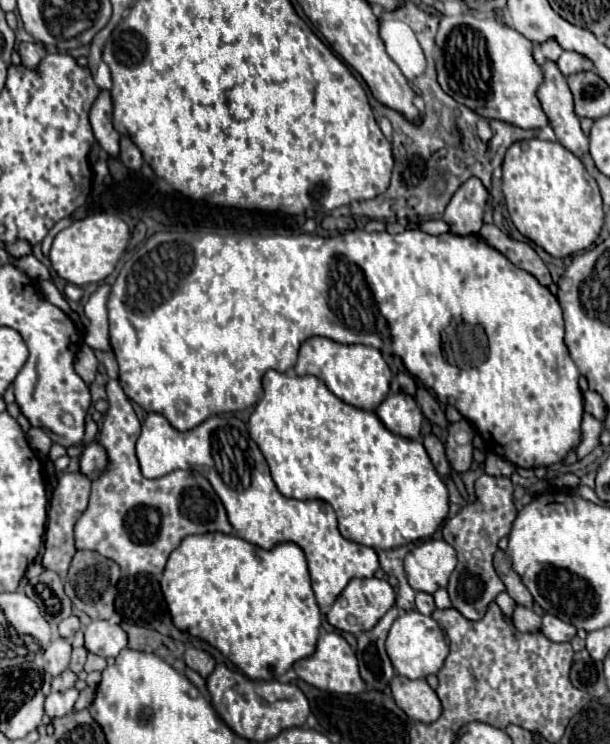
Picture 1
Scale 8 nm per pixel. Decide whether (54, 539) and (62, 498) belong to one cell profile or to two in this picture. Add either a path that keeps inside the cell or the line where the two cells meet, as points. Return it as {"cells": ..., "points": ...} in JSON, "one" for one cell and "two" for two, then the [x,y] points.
{"cells":"one","points":[[51,532]]}

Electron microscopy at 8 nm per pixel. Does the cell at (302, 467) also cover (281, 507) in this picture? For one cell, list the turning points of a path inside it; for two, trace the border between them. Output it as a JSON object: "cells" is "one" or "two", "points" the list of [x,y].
{"cells":"two","points":[[255,441],[255,444],[257,444],[269,465],[273,482],[275,482],[279,492],[285,498],[300,501],[324,500],[333,507],[337,520]]}

